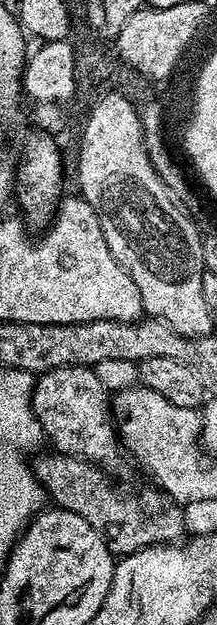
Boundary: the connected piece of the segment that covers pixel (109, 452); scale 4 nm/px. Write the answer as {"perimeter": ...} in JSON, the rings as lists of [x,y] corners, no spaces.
{"perimeter":[[[93,367],[57,368],[41,373],[35,379],[30,406],[53,451],[66,456],[81,456],[103,470],[116,467],[124,457],[112,419],[111,397],[106,388],[100,386],[100,378],[96,378]]]}

